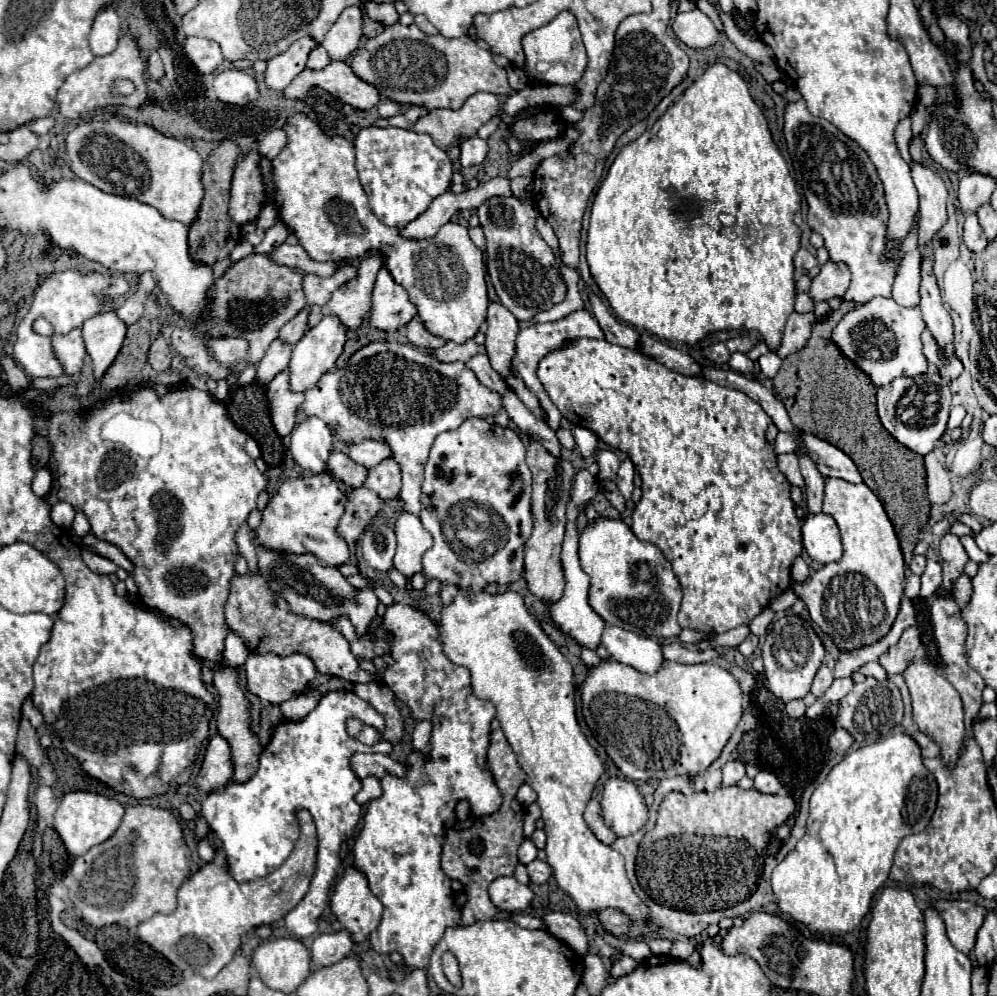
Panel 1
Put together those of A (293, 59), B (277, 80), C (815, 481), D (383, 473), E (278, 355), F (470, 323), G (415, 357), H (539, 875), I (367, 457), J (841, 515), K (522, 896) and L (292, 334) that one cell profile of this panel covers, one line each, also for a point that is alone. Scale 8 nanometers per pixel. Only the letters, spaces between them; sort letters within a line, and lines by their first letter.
A B
C
D
E
F
G
H
I
J
K
L

